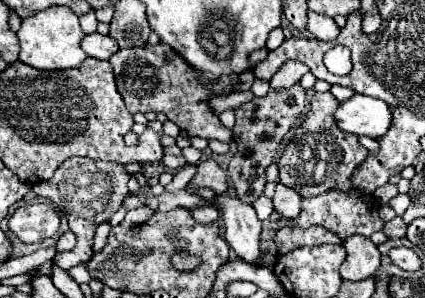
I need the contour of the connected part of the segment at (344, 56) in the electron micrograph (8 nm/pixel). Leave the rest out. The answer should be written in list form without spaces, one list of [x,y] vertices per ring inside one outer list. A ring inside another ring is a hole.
[[[337,44],[325,53],[323,63],[333,75],[347,75],[351,71],[350,50],[344,45]]]

